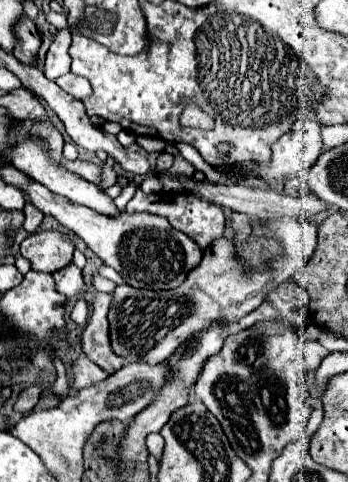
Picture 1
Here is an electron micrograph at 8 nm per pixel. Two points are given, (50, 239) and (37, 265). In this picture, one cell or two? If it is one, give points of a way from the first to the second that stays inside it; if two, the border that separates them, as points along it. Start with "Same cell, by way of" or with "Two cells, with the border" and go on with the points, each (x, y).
Same cell, by way of (45, 260)

